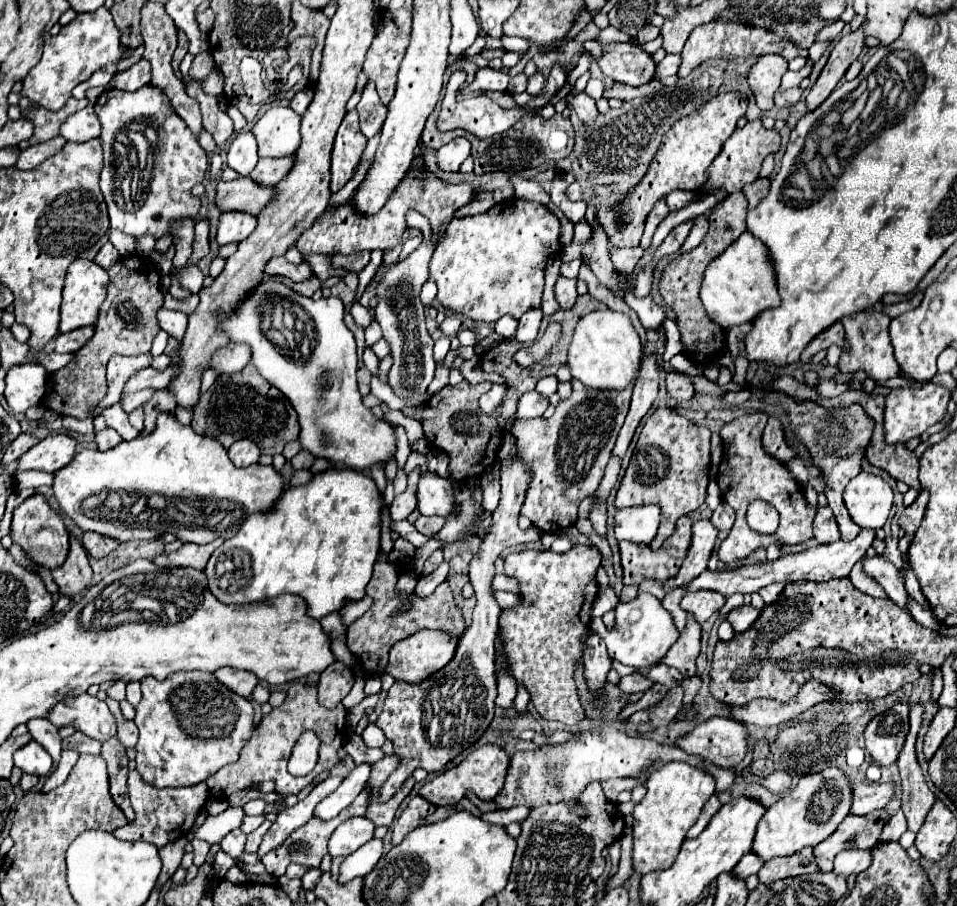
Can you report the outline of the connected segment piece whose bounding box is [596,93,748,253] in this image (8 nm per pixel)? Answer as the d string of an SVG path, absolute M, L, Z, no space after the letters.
M720 93L718 97L710 99L700 109L696 109L692 115L682 117L678 123L670 127L670 131L662 137L658 153L650 163L650 169L646 171L644 179L634 187L634 191L628 191L626 197L620 199L616 205L612 207L600 205L596 211L596 221L608 235L608 253L620 247L636 247L640 243L646 217L656 201L664 199L674 189L698 191L706 183L708 167L720 153L724 141L736 129L738 119L744 117L746 107L748 107L746 97L738 93Z

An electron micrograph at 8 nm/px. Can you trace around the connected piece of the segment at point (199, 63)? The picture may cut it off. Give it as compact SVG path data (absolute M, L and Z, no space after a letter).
M200 53L194 57L194 63L190 67L190 79L202 79L206 77L206 73L210 73L214 69L214 61L210 57L210 53Z

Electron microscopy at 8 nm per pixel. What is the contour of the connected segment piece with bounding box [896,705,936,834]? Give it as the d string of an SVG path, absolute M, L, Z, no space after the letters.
M912 705L910 707L910 731L906 735L904 749L898 757L898 769L902 777L902 811L904 811L908 830L918 833L926 813L934 805L934 795L926 785L926 779L920 771L920 765L916 761L914 753L914 743L916 743L916 733L922 723L922 707Z

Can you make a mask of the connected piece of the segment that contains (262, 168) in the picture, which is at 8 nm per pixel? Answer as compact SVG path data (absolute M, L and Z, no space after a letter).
M294 155L292 157L282 157L282 159L260 159L254 171L250 173L252 181L258 181L258 185L264 187L274 187L278 185L286 173L294 165Z

